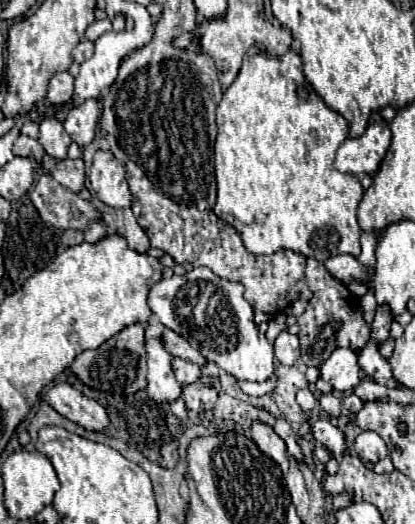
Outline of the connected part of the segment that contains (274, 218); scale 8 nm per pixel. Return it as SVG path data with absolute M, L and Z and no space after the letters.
M251 48L245 58L243 58L243 66L239 70L239 76L235 78L235 82L225 90L223 100L217 106L217 140L215 140L215 178L217 178L217 204L213 208L213 212L227 224L231 224L245 248L251 254L273 254L279 250L293 250L297 254L303 254L305 258L315 258L319 262L329 260L329 256L337 256L337 254L351 254L351 256L359 256L361 254L361 244L359 244L359 236L361 236L361 228L357 222L357 206L363 198L363 186L359 182L357 176L353 174L341 174L339 170L335 170L333 166L333 158L335 152L339 148L339 144L349 136L349 122L333 112L323 98L311 88L311 84L307 84L305 74L303 74L303 64L299 54L295 54L293 50L289 50L285 56L281 58L273 58L267 54L259 54L255 52L255 48Z

